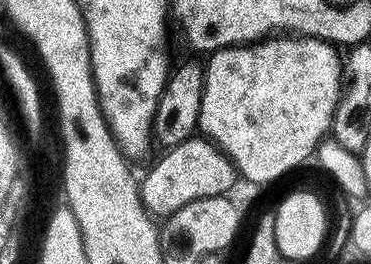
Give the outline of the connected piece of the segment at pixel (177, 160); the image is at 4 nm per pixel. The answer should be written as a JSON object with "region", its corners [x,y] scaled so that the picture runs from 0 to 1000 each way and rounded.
{"region":[[[542,511],[509,519],[496,542],[456,553],[447,580],[377,686],[383,765],[396,807],[426,830],[458,822],[496,769],[518,769],[553,746],[593,746],[617,735],[636,689],[636,644],[617,595]]]}

